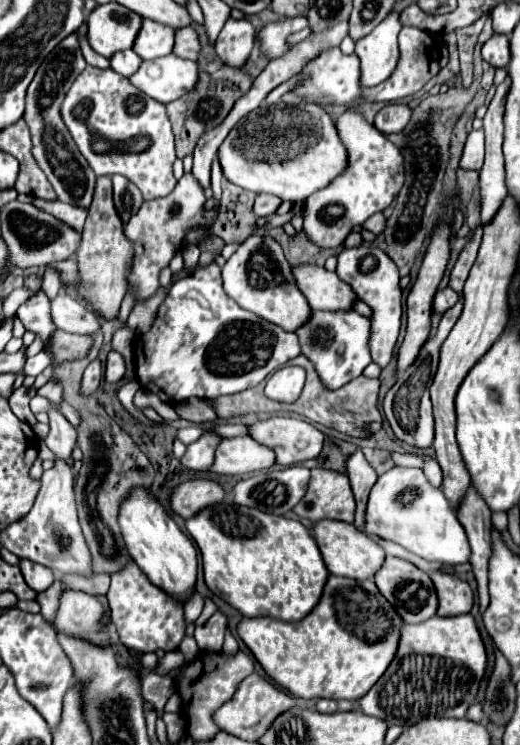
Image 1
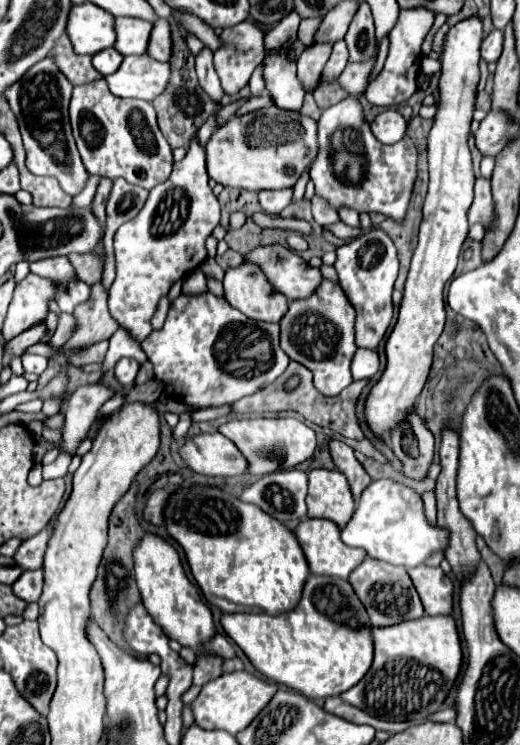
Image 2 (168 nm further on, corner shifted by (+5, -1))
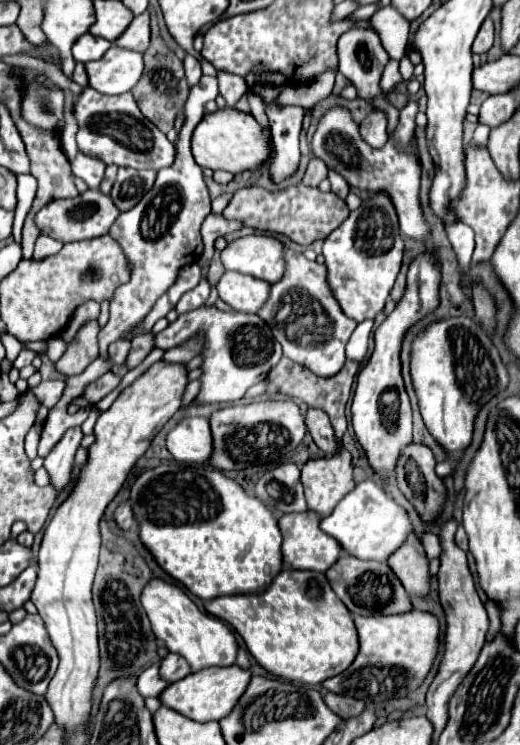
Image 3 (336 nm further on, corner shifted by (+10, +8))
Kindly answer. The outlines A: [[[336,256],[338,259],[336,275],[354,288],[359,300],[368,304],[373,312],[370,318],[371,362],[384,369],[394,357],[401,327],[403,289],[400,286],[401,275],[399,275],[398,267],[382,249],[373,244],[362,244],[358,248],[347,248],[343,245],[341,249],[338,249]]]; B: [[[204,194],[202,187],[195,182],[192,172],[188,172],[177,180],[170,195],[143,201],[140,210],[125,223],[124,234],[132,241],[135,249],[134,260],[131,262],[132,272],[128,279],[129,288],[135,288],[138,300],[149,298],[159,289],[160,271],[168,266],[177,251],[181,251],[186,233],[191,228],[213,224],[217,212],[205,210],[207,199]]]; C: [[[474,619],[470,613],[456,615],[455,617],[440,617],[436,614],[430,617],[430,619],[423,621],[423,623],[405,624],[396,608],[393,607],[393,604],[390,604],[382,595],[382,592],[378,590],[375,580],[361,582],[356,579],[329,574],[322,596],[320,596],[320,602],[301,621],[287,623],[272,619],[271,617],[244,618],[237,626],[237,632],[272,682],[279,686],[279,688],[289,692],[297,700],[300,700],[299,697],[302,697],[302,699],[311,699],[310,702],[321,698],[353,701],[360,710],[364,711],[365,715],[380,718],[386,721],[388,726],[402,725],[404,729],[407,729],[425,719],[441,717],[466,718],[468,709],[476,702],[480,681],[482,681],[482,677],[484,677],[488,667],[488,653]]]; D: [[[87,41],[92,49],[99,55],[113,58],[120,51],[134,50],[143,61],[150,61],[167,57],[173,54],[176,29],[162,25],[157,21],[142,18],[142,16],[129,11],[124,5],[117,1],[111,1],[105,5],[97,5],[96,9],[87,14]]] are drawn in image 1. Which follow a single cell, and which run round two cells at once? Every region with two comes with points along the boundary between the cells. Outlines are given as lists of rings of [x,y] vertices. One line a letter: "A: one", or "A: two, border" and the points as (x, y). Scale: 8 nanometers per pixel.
A: one
B: one
C: two, border (405, 624), (400, 630), (397, 650), (392, 662), (375, 683), (355, 702)
D: two, border (144, 18), (133, 42), (133, 49)

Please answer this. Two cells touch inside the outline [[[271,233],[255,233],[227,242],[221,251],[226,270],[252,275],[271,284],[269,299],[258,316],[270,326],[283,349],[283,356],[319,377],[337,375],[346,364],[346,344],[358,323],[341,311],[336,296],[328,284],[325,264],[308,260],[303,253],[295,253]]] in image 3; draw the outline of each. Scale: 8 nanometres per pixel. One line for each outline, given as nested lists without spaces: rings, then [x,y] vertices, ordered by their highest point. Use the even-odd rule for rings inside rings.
[[[257,232],[228,241],[221,261],[226,270],[274,284],[284,277],[286,247],[277,236]]]
[[[285,250],[285,272],[282,280],[271,284],[269,299],[258,316],[270,326],[283,349],[283,356],[319,377],[337,375],[346,364],[346,344],[358,323],[341,311],[328,284],[325,264],[308,260],[303,253]]]

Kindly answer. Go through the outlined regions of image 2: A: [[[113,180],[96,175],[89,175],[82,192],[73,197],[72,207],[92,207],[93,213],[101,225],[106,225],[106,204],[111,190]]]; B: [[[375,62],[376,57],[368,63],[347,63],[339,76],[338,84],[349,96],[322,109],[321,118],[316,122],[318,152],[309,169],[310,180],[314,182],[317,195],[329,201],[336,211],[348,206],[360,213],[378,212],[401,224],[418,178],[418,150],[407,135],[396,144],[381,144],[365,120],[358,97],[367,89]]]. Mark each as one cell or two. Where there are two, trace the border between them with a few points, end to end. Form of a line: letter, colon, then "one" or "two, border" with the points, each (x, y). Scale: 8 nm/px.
A: two, border (101, 177), (95, 191), (91, 205)
B: one

